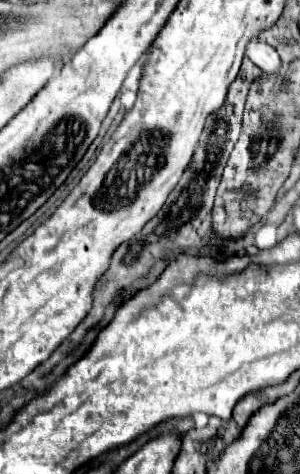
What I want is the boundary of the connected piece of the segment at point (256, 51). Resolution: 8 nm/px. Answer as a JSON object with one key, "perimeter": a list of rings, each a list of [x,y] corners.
{"perimeter":[[[252,38],[252,44],[246,48],[248,58],[264,72],[264,74],[276,74],[280,70],[280,56],[278,52],[268,46],[266,42],[260,42],[258,38]]]}

